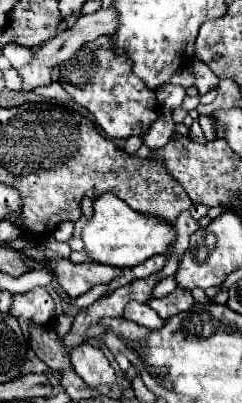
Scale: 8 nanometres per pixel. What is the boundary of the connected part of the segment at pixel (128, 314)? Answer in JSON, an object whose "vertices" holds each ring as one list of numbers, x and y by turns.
{"vertices":[[130,301,128,305,126,305,126,309,124,309,124,319,128,319,128,321,132,321,132,323,138,323,138,325,144,325,146,327,146,313,148,311,152,311,154,313,154,309,150,309,146,303,138,303,138,301]]}

